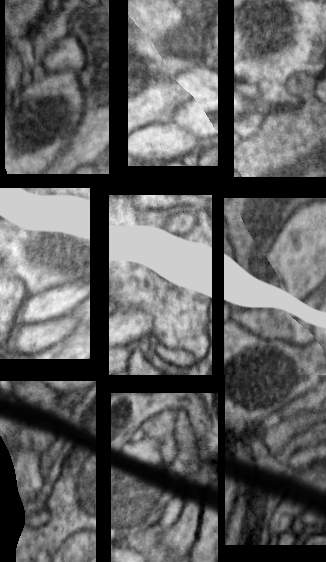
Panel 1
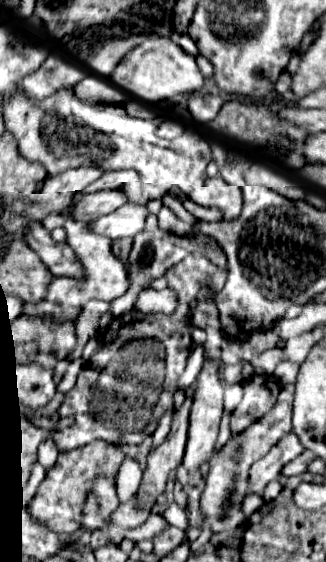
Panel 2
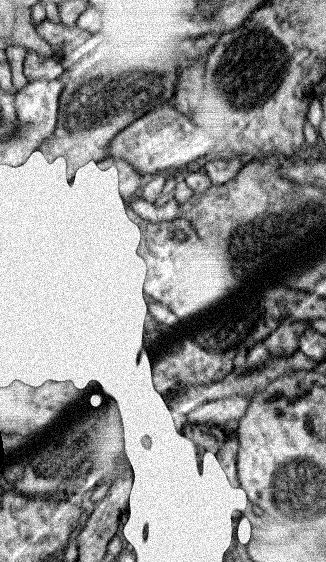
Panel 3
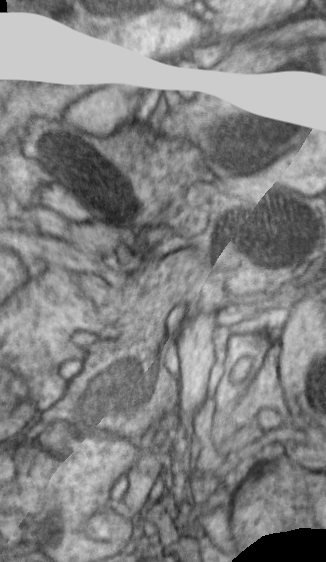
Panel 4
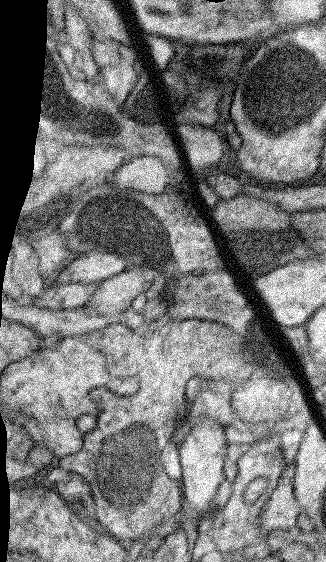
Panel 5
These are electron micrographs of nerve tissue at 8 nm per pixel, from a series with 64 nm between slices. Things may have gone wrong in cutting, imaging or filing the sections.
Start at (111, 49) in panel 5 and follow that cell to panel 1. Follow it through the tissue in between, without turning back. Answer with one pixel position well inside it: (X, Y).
(67, 55)

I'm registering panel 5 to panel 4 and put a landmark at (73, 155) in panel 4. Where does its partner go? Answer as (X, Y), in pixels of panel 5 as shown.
(121, 211)

